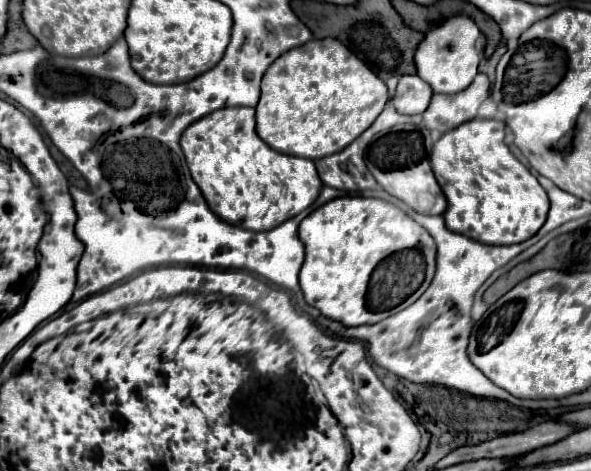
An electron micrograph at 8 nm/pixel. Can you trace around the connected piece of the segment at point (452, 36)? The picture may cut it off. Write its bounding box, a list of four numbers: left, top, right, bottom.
[417,16,485,94]

